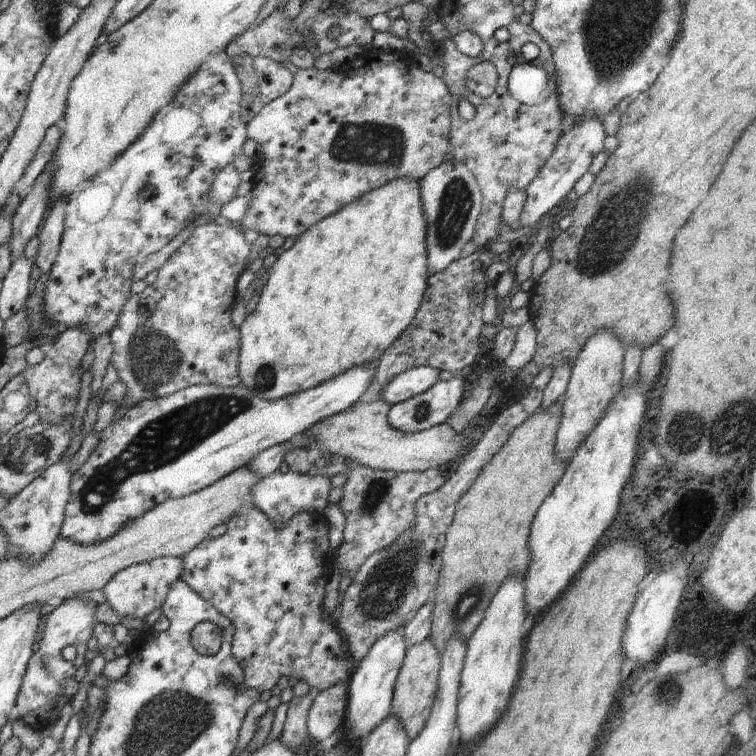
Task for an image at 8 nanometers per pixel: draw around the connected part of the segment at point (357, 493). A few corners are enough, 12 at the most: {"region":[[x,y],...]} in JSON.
{"region":[[345,460],[346,517],[334,556],[354,576],[416,524],[441,469],[386,471]]}

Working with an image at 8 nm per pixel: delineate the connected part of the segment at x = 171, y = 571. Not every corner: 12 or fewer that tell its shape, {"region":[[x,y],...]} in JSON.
{"region":[[182,557],[117,572],[101,591],[120,618],[144,621],[180,580]]}

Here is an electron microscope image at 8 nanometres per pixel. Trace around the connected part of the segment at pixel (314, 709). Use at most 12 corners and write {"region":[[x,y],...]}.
{"region":[[347,684],[315,694],[309,736],[322,742],[342,728]]}

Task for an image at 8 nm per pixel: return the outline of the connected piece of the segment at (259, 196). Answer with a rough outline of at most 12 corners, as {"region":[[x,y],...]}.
{"region":[[406,50],[297,69],[247,124],[238,224],[293,241],[449,157]]}

